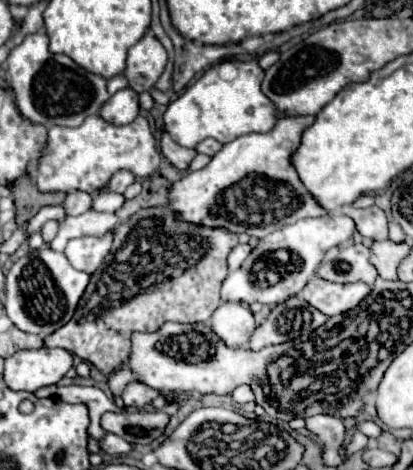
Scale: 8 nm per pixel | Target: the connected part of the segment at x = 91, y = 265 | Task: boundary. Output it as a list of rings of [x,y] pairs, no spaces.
[[[107,232],[103,236],[73,238],[65,246],[65,256],[69,258],[73,268],[93,274],[99,268],[99,264],[103,262],[103,258],[107,256],[111,242],[113,242],[113,232]]]

